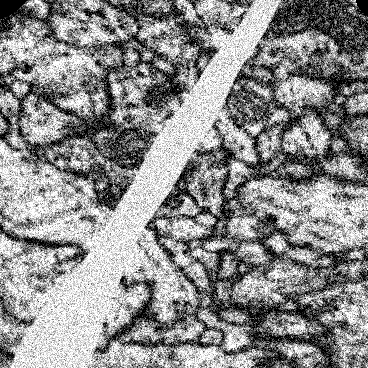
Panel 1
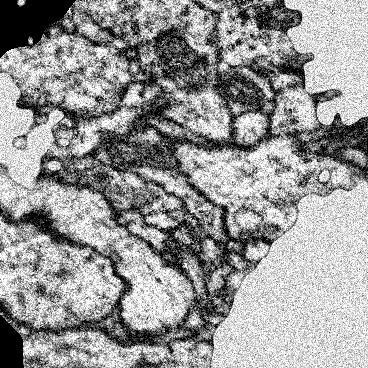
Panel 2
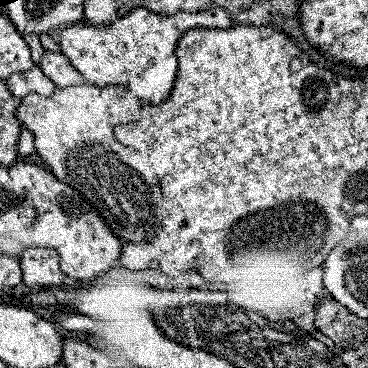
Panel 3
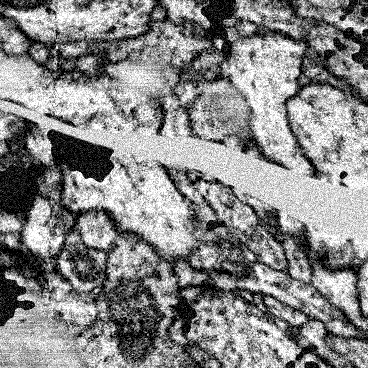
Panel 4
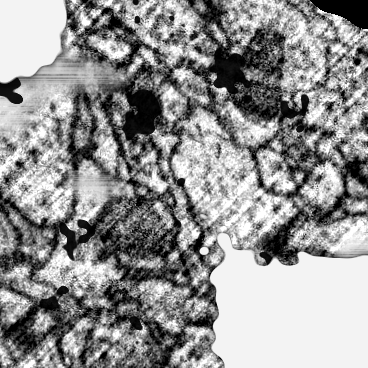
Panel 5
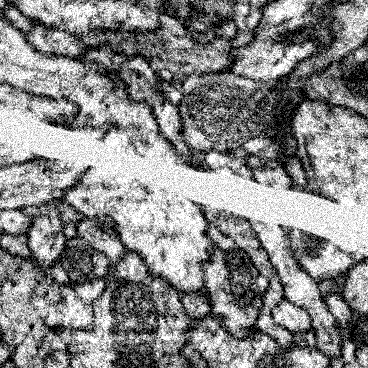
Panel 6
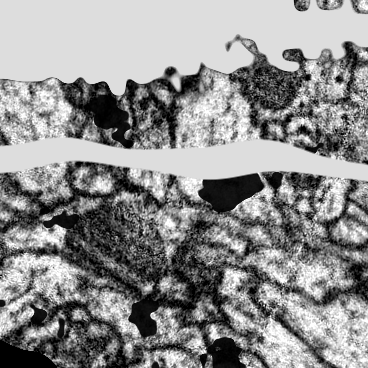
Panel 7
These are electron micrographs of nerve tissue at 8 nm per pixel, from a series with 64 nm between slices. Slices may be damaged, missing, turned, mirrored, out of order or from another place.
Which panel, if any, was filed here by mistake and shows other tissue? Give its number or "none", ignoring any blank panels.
3

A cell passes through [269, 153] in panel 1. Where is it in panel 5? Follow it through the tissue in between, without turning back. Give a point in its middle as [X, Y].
[276, 175]

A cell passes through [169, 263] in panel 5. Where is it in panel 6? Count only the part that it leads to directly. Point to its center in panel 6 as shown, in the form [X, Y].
[174, 90]

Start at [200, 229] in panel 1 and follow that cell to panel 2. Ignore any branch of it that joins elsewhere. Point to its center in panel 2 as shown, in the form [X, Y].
[162, 220]

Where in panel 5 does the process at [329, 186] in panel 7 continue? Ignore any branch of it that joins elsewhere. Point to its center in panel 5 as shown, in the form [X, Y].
[324, 187]

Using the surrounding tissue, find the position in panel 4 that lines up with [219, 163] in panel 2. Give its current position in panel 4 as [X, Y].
[141, 200]

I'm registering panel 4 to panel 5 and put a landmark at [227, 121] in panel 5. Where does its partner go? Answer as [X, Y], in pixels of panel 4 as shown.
[156, 268]

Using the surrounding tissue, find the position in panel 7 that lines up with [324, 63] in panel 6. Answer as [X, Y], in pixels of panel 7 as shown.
[12, 237]

